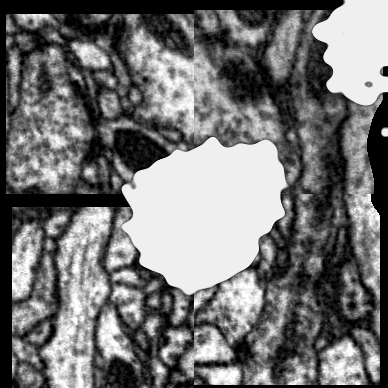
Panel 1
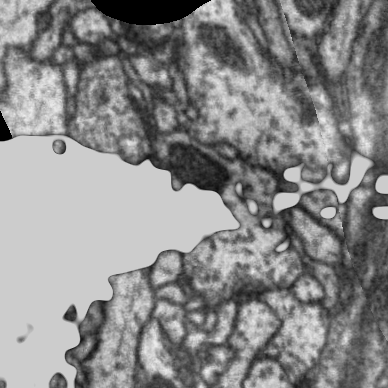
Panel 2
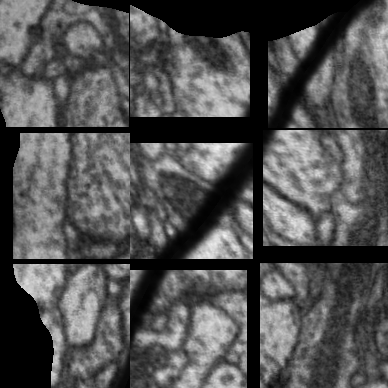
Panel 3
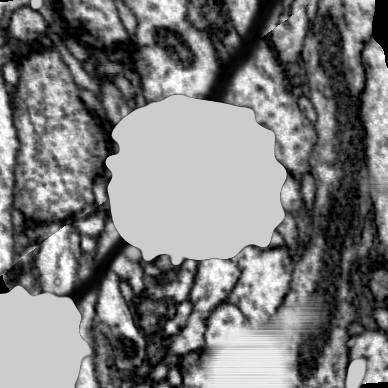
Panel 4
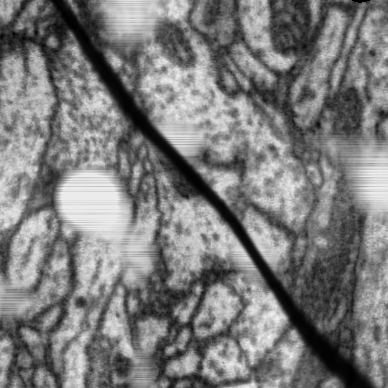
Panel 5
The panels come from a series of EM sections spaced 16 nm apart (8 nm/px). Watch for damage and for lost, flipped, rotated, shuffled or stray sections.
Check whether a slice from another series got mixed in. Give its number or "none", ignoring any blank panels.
none

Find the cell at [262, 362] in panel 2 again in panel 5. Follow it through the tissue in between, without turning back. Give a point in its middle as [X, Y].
[222, 360]

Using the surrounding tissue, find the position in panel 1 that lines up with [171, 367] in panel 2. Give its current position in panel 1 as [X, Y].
[129, 351]

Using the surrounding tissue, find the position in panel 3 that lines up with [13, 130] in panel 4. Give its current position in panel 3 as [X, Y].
[68, 145]

